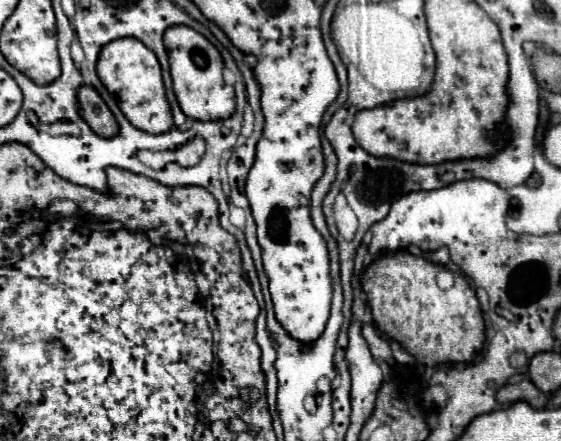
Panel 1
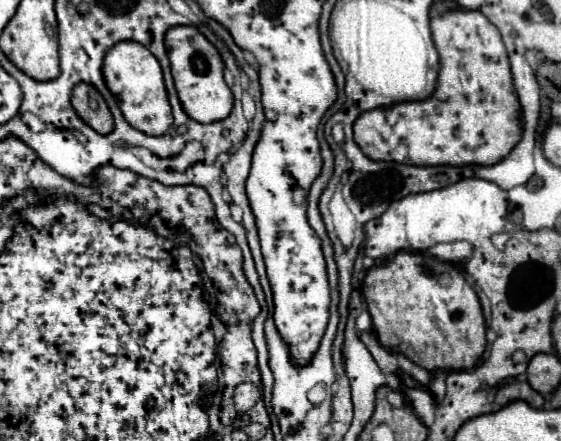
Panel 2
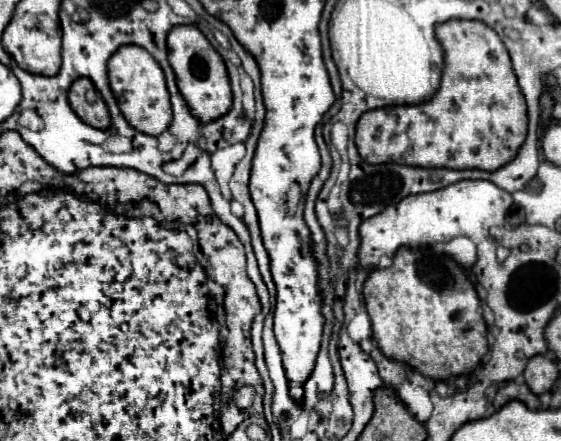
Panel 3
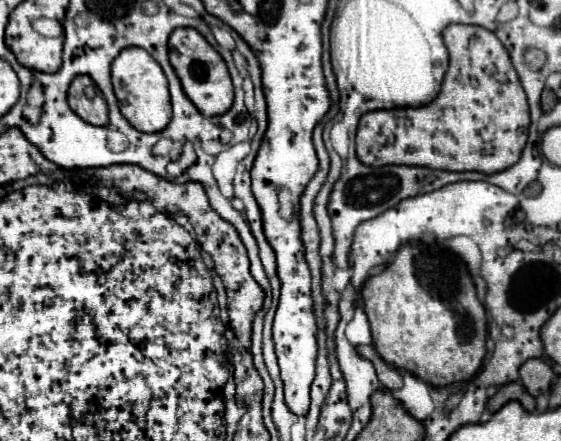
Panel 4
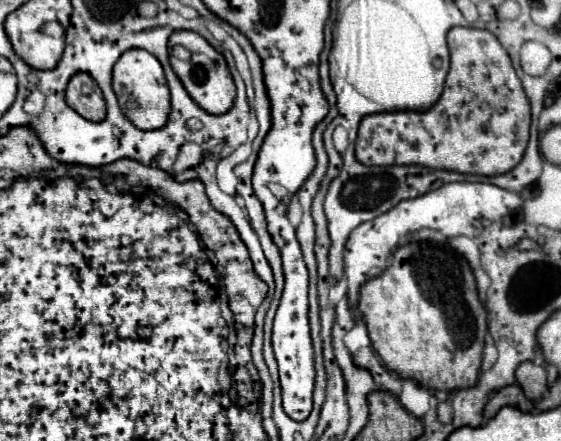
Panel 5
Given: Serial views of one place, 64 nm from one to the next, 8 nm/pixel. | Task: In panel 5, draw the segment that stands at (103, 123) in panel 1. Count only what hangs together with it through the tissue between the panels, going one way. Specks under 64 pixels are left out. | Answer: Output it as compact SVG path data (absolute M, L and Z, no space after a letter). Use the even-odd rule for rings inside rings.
M74 74L66 88L66 102L82 118L90 122L102 122L106 118L106 102L102 90L90 74Z

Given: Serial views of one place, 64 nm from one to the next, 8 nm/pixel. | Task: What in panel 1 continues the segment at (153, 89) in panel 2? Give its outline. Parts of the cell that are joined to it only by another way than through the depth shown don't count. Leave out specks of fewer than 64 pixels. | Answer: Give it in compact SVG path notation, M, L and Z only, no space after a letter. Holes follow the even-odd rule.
M118 38L118 40L108 42L100 50L96 72L102 80L102 84L108 88L108 92L118 96L118 106L124 112L124 116L130 120L132 126L136 126L144 132L150 132L150 134L162 134L172 128L170 104L166 100L158 58L140 40Z

